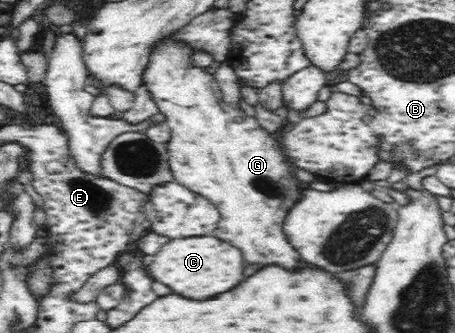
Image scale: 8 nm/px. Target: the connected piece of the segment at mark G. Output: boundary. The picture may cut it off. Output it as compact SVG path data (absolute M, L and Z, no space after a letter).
M168 36L153 49L150 63L143 73L143 83L148 85L154 105L166 116L165 123L171 129L167 150L174 181L194 193L204 195L220 209L220 221L214 235L222 241L234 243L234 247L242 251L246 265L280 265L294 271L300 267L300 257L282 231L282 217L286 217L290 207L300 199L300 189L292 167L283 155L278 136L272 136L262 129L255 116L248 116L244 110L226 104L214 76L205 68L190 64L188 57L192 55L188 46L180 46L172 42L172 36Z

